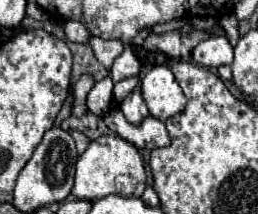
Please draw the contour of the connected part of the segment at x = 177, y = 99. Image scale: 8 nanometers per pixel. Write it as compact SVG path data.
M164 65L152 67L140 81L140 89L150 115L160 121L180 113L186 105L186 97L180 85L176 83L172 71Z

